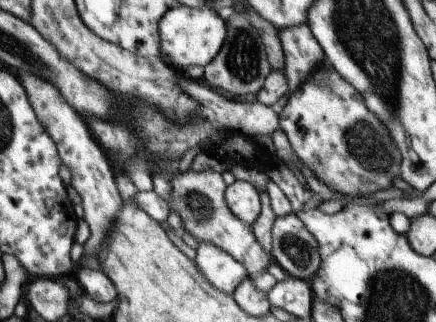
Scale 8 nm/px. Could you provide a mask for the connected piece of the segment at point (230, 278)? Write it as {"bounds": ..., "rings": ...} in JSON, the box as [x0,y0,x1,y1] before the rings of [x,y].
{"bounds":[196,242,247,295],"rings":[[[199,242],[196,251],[197,270],[209,280],[213,288],[232,295],[235,288],[247,278],[245,266],[211,242]]]}

